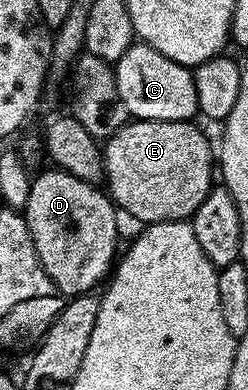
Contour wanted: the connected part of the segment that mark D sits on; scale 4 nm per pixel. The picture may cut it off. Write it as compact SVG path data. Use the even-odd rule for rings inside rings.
M49 170L35 175L30 182L28 202L24 215L36 254L54 285L63 297L84 296L95 291L94 287L111 275L116 263L118 248L118 216L116 205L101 187L89 184L86 180L76 178L61 170Z

